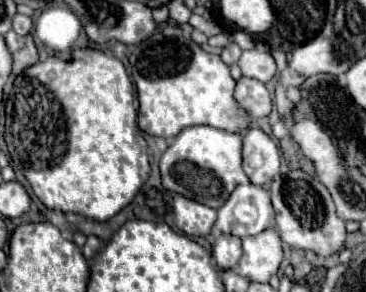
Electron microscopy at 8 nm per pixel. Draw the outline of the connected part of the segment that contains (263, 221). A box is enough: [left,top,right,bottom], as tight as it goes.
[214,184,274,238]

